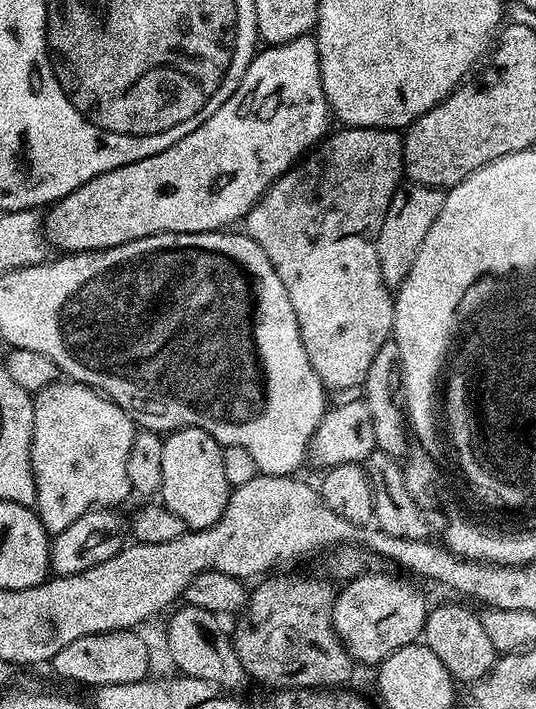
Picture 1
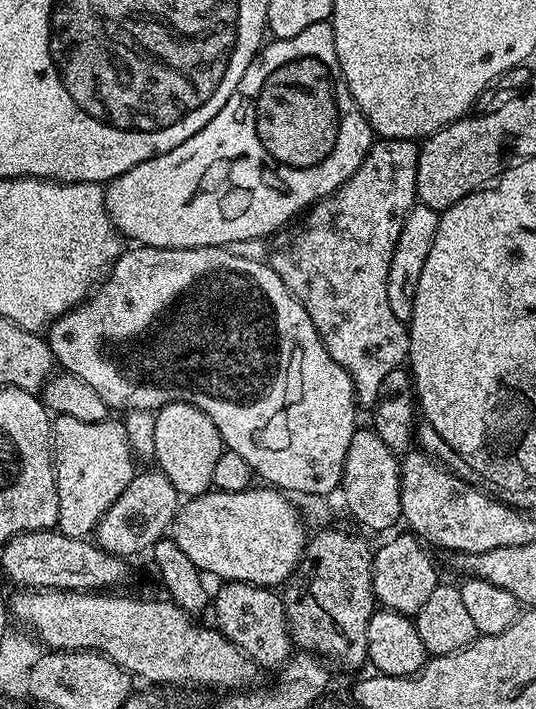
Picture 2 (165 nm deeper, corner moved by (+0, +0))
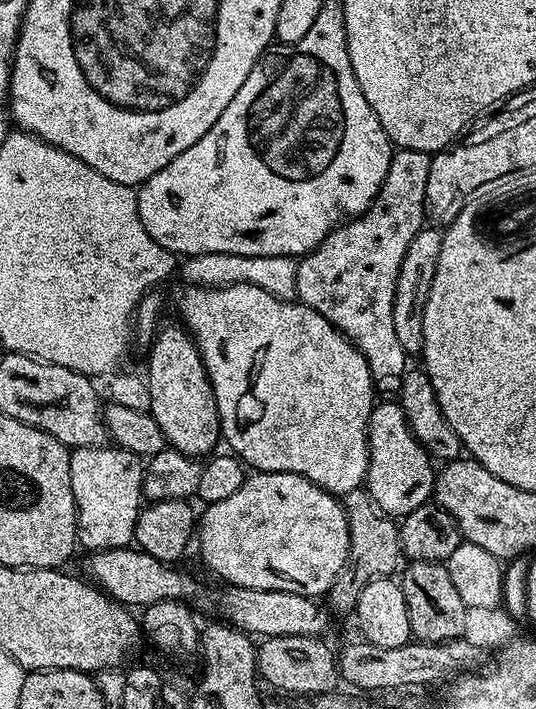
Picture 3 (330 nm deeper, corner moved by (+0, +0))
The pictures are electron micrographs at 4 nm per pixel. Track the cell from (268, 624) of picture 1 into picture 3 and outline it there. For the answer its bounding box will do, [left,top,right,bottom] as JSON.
[330,487,402,613]

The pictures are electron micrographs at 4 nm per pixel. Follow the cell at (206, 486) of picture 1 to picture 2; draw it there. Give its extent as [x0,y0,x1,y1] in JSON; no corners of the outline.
[154,404,226,497]

